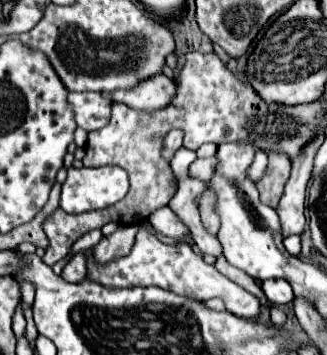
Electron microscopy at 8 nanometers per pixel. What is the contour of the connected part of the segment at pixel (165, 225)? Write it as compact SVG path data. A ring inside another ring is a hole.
M170 207L158 209L156 213L152 213L152 217L150 217L148 221L150 221L150 223L154 225L154 229L160 231L162 235L166 235L166 237L170 237L170 239L174 239L174 241L186 241L186 243L192 247L194 253L202 255L202 251L198 249L198 245L192 241L188 227L178 219L178 215L176 215Z

